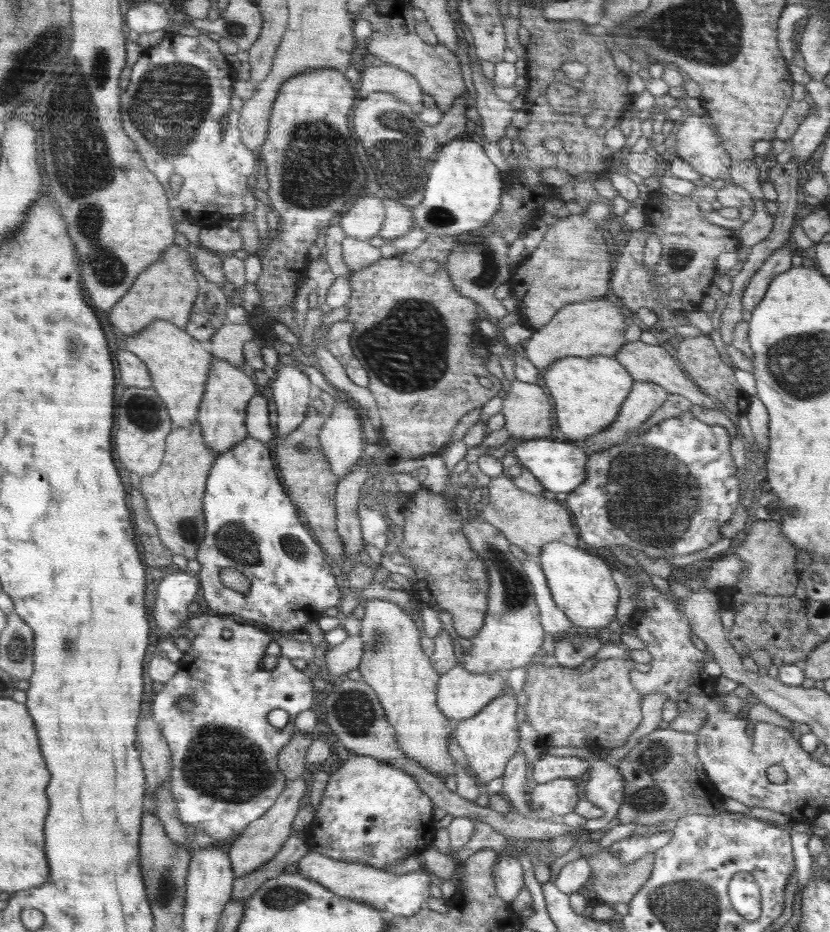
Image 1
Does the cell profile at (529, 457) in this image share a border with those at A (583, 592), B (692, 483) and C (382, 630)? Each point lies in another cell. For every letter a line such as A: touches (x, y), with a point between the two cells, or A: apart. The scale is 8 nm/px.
A: apart
B: touches (585, 477)
C: apart

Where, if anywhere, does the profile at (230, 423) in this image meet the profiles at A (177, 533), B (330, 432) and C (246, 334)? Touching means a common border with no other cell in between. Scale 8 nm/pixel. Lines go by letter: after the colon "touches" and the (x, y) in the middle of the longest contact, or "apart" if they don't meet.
A: touches (203, 439)
B: apart
C: touches (225, 359)

